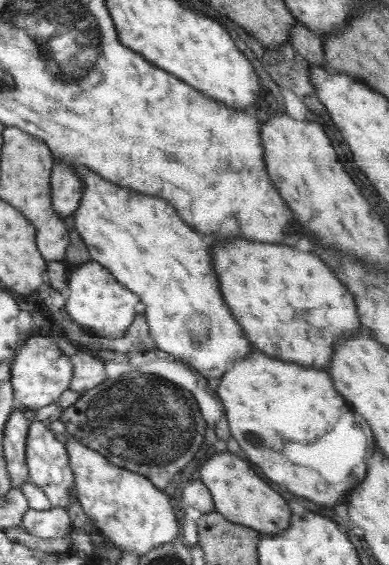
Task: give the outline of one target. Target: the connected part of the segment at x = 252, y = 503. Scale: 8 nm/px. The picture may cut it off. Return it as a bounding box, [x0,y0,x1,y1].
[199,453,291,535]

